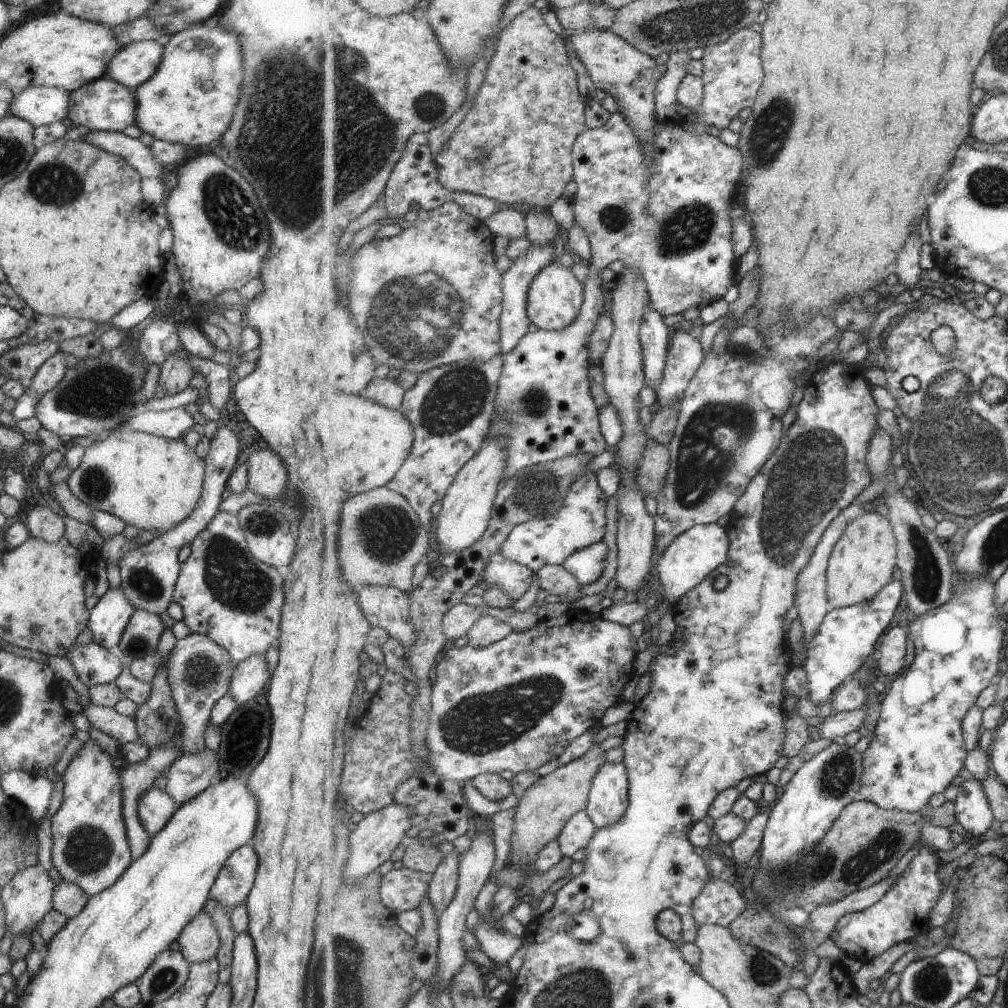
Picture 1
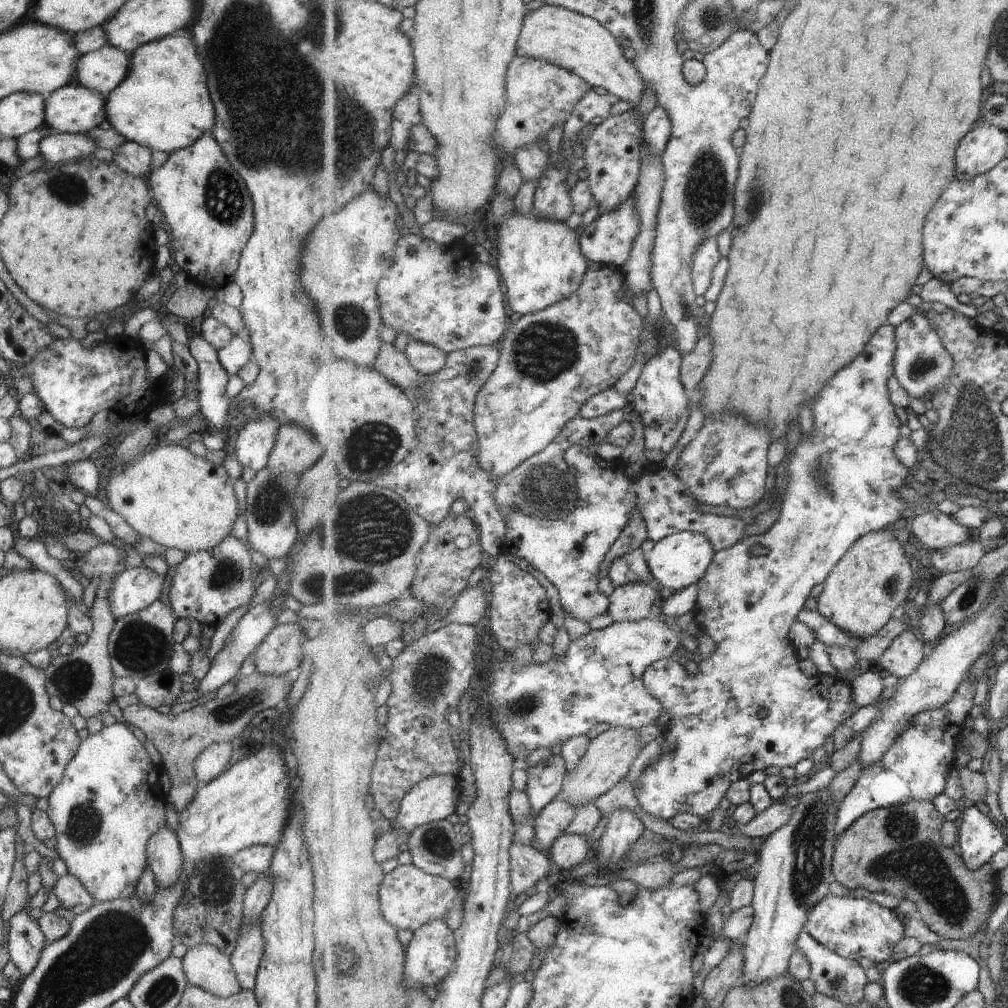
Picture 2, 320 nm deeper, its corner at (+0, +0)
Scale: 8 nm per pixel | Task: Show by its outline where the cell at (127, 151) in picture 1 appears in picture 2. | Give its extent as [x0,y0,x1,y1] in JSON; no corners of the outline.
[38,133,96,163]

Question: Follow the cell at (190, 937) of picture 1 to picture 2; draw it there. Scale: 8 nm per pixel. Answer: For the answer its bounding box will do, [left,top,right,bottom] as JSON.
[180,943,241,998]

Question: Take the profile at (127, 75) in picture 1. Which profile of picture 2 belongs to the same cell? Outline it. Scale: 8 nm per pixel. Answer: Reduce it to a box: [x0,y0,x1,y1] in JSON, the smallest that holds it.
[73,43,130,93]

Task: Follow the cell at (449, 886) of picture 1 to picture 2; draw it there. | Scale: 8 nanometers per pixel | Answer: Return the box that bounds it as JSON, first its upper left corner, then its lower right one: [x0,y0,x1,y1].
[404,920,458,993]

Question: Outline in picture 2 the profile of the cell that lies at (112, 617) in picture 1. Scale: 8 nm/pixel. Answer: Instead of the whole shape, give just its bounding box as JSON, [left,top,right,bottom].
[108,565,164,618]

